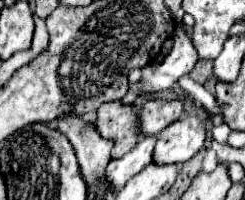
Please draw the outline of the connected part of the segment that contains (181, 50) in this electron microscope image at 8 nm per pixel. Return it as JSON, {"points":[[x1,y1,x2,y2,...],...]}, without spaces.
{"points":[[178,27,174,33,174,47,166,55,166,61,162,61,158,67,144,67,142,75,142,91,140,93,156,93,162,89,170,89,178,85,178,79,182,75,188,75,198,61,196,47,192,45,192,39]]}

